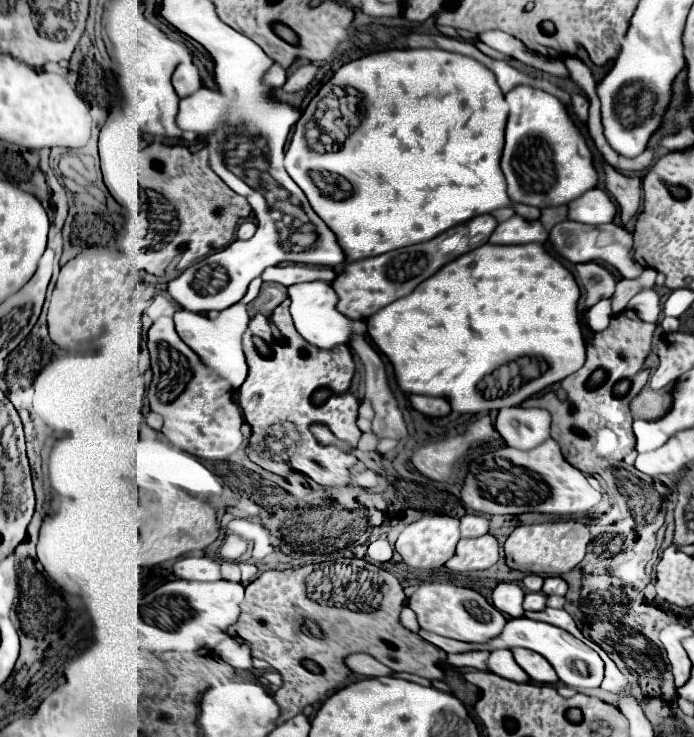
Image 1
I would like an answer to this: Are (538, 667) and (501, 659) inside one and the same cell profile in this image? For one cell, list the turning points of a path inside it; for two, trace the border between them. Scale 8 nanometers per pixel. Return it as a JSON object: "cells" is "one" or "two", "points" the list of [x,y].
{"cells":"two","points":[[511,650],[517,665],[529,676],[530,682]]}

